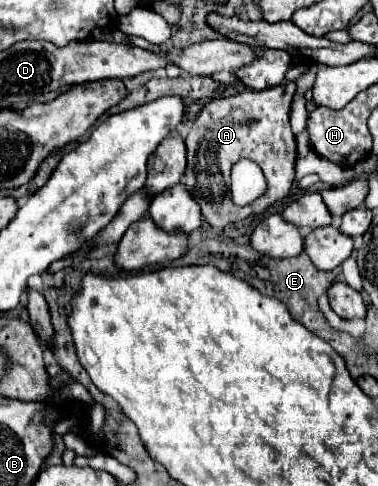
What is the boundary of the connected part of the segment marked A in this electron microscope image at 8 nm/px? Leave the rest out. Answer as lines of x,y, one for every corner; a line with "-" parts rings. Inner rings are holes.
285,81
265,91
243,91
233,97
215,97
201,109
185,139
185,187
193,193
193,197
197,197
201,213
211,227
223,229
245,217
261,215
275,201
289,195
295,181
297,157
296,139
290,127
291,102
295,91
295,82
-
243,157
255,161
263,169
267,191
257,197
257,201
239,207
233,205
229,197
229,177
231,167

